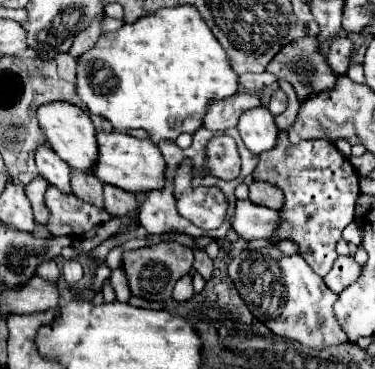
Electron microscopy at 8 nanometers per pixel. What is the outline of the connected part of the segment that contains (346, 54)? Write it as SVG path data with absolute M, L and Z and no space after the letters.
M331 43L327 51L327 61L337 75L345 75L349 61L353 57L353 43Z

